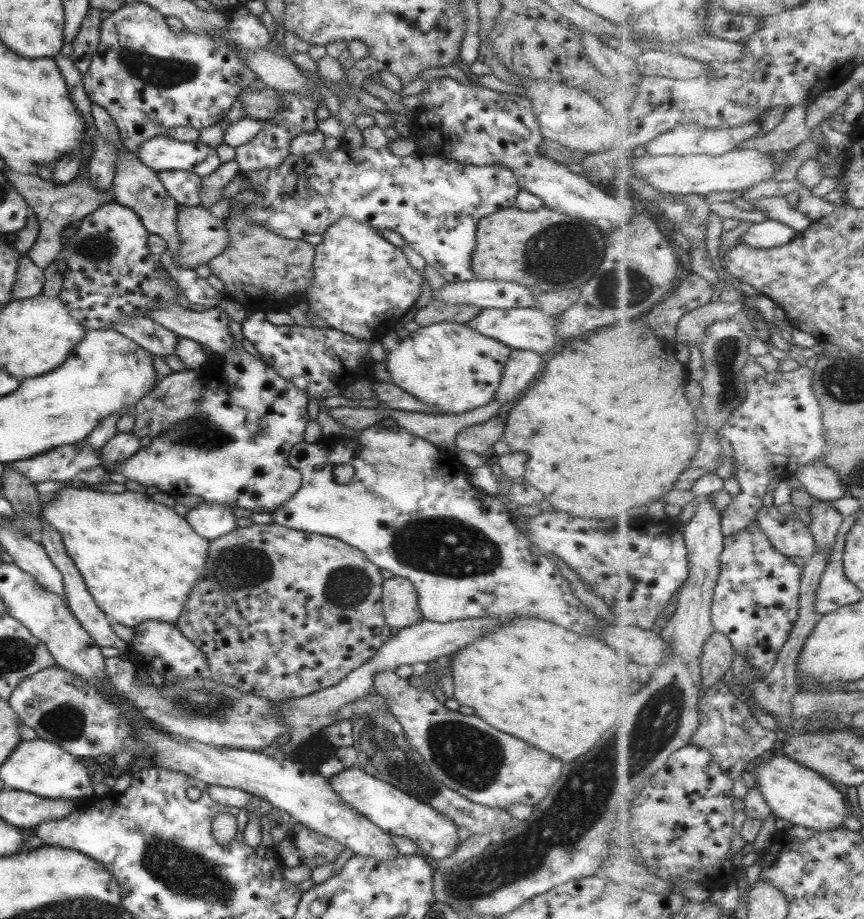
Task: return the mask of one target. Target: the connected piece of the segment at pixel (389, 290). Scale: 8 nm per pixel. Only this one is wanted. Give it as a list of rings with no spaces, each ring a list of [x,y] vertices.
[[[341,216],[331,223],[321,234],[321,242],[314,245],[312,260],[313,282],[305,294],[306,318],[322,318],[329,328],[359,340],[371,342],[398,328],[402,316],[413,307],[421,294],[423,277],[407,263],[399,247],[385,241],[381,235],[367,224],[355,222],[349,216]]]

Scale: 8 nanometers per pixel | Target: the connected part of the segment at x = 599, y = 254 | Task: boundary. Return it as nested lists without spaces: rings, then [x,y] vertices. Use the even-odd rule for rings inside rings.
[[[543,206],[534,212],[505,208],[483,216],[477,222],[474,247],[470,252],[470,271],[478,280],[501,280],[527,288],[537,286],[537,290],[581,288],[592,280],[604,259],[605,236],[597,232],[595,248],[593,230],[596,229],[591,225],[581,226],[579,238],[577,218],[553,212]]]

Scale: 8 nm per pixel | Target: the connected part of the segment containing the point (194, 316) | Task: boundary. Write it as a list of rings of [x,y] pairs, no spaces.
[[[176,302],[159,303],[151,307],[146,316],[181,338],[205,344],[213,354],[234,353],[228,331],[229,319],[217,306],[198,312]]]

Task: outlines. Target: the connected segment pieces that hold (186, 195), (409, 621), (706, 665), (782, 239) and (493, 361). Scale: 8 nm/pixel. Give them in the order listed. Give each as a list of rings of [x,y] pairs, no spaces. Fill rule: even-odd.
[[[161,170],[156,174],[163,189],[177,205],[191,207],[199,204],[199,188],[201,188],[199,176],[187,170]]]
[[[393,577],[382,582],[381,608],[384,624],[393,628],[407,628],[418,623],[420,612],[413,585],[404,578]]]
[[[715,632],[703,648],[701,658],[702,689],[709,692],[715,684],[721,682],[725,672],[733,666],[735,648],[730,639],[721,632]]]
[[[767,219],[751,225],[739,236],[738,242],[750,244],[755,248],[773,248],[789,244],[797,235],[797,230],[781,222]]]
[[[440,322],[400,339],[397,348],[385,352],[385,368],[391,382],[423,404],[445,414],[464,413],[494,399],[510,348],[487,338],[465,323]]]

